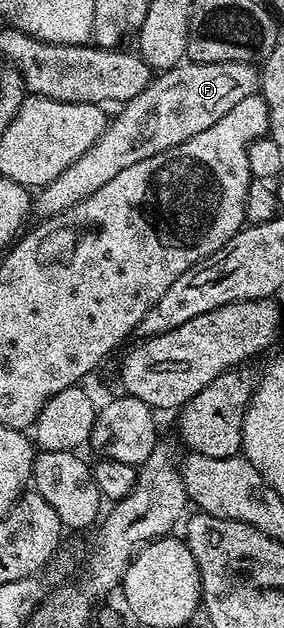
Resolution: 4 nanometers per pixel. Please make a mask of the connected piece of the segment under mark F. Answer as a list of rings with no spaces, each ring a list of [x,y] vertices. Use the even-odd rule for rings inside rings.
[[[185,61],[164,70],[145,91],[122,102],[120,109],[123,110],[110,118],[107,130],[93,147],[89,147],[89,151],[85,151],[85,155],[81,155],[81,159],[69,163],[57,179],[34,194],[34,216],[46,219],[69,211],[69,207],[93,195],[97,187],[105,187],[105,183],[109,183],[113,175],[125,171],[125,167],[161,155],[161,151],[169,151],[169,147],[177,147],[177,143],[185,143],[185,139],[193,139],[193,135],[213,127],[221,115],[226,115],[232,107],[237,107],[237,103],[258,92],[260,85],[260,70],[252,62],[201,64]]]

